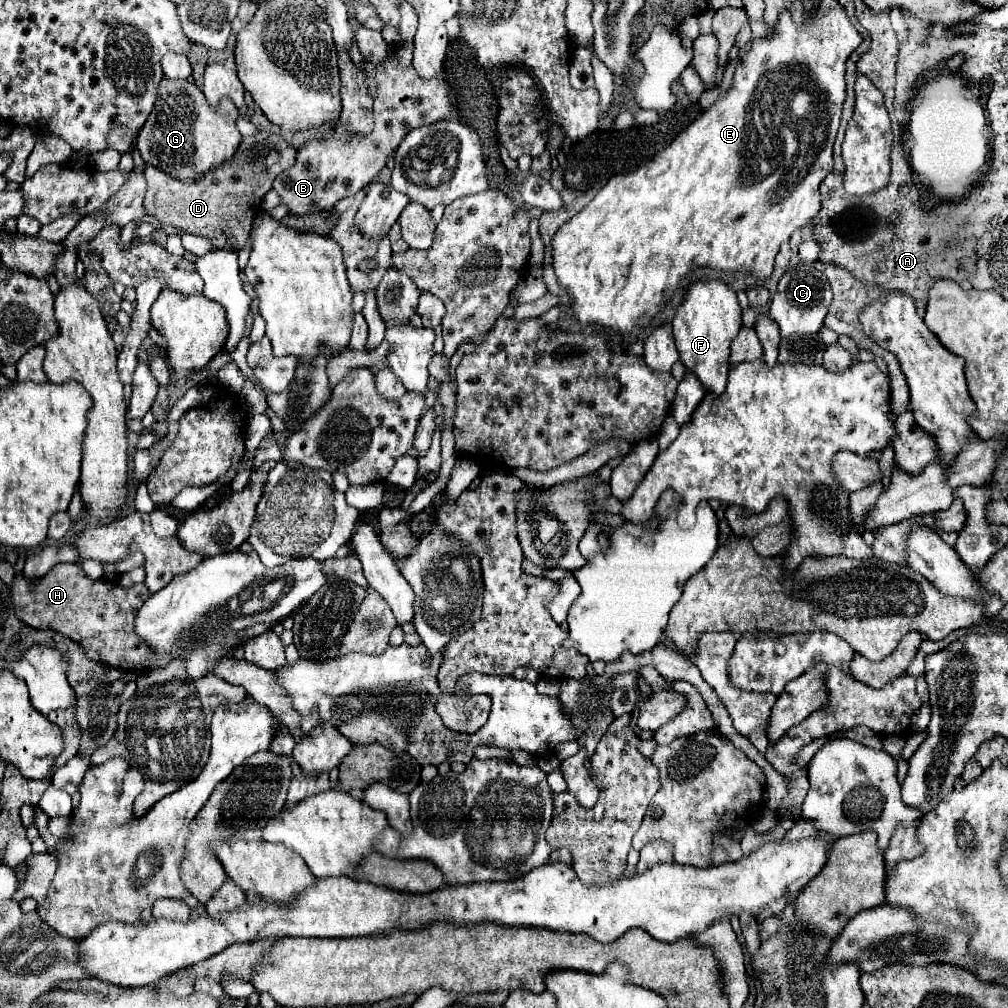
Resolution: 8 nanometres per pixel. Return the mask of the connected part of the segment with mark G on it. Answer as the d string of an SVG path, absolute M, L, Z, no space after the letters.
M164 77L156 105L136 137L136 149L148 165L158 167L174 179L186 183L198 181L208 171L218 169L234 157L242 141L242 135L236 129L236 119L238 109L230 99L222 99L218 109L212 109L206 103L204 93L192 81Z

